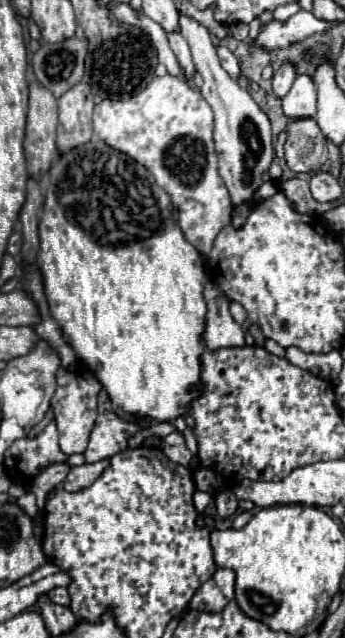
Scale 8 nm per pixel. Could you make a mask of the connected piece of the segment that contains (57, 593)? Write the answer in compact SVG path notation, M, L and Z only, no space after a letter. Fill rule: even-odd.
M54 588L54 590L50 590L46 596L48 596L48 600L54 602L54 604L60 604L60 606L68 606L68 604L70 604L70 594L68 594L66 588Z

